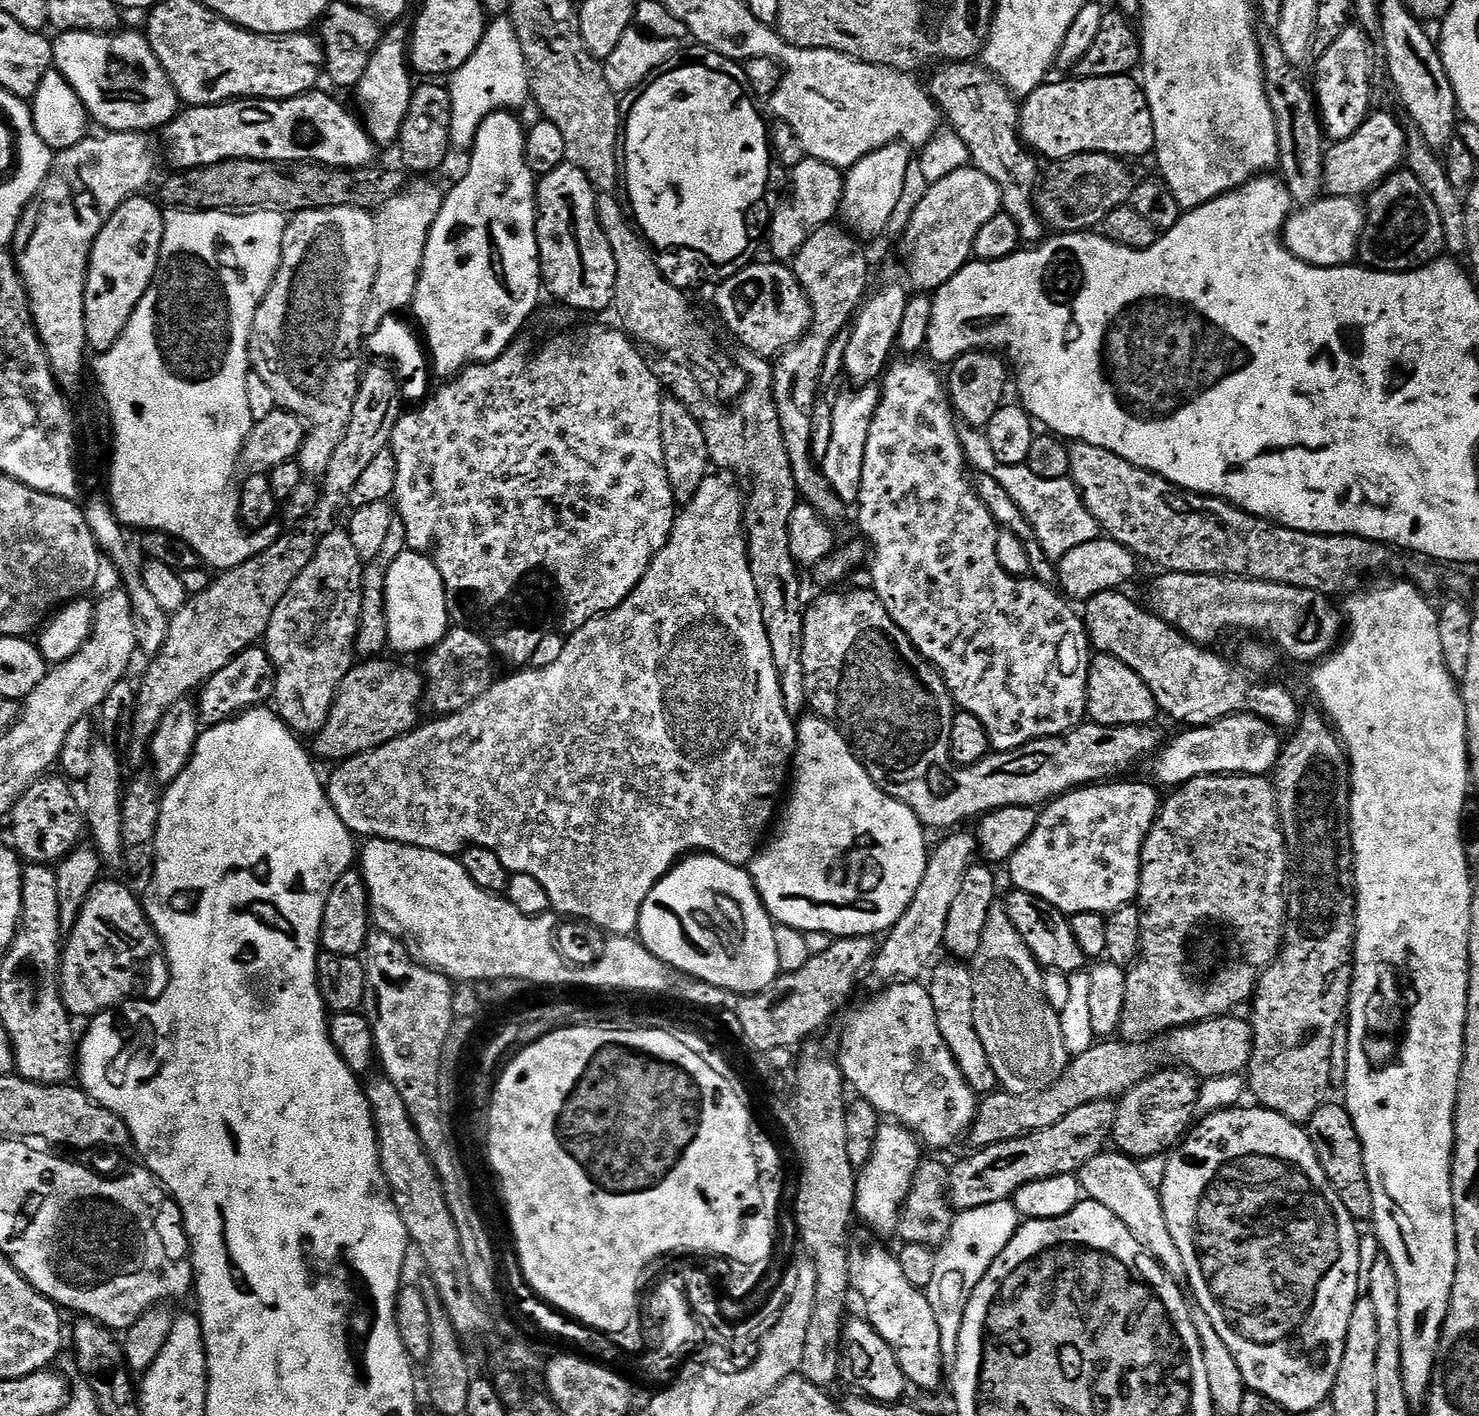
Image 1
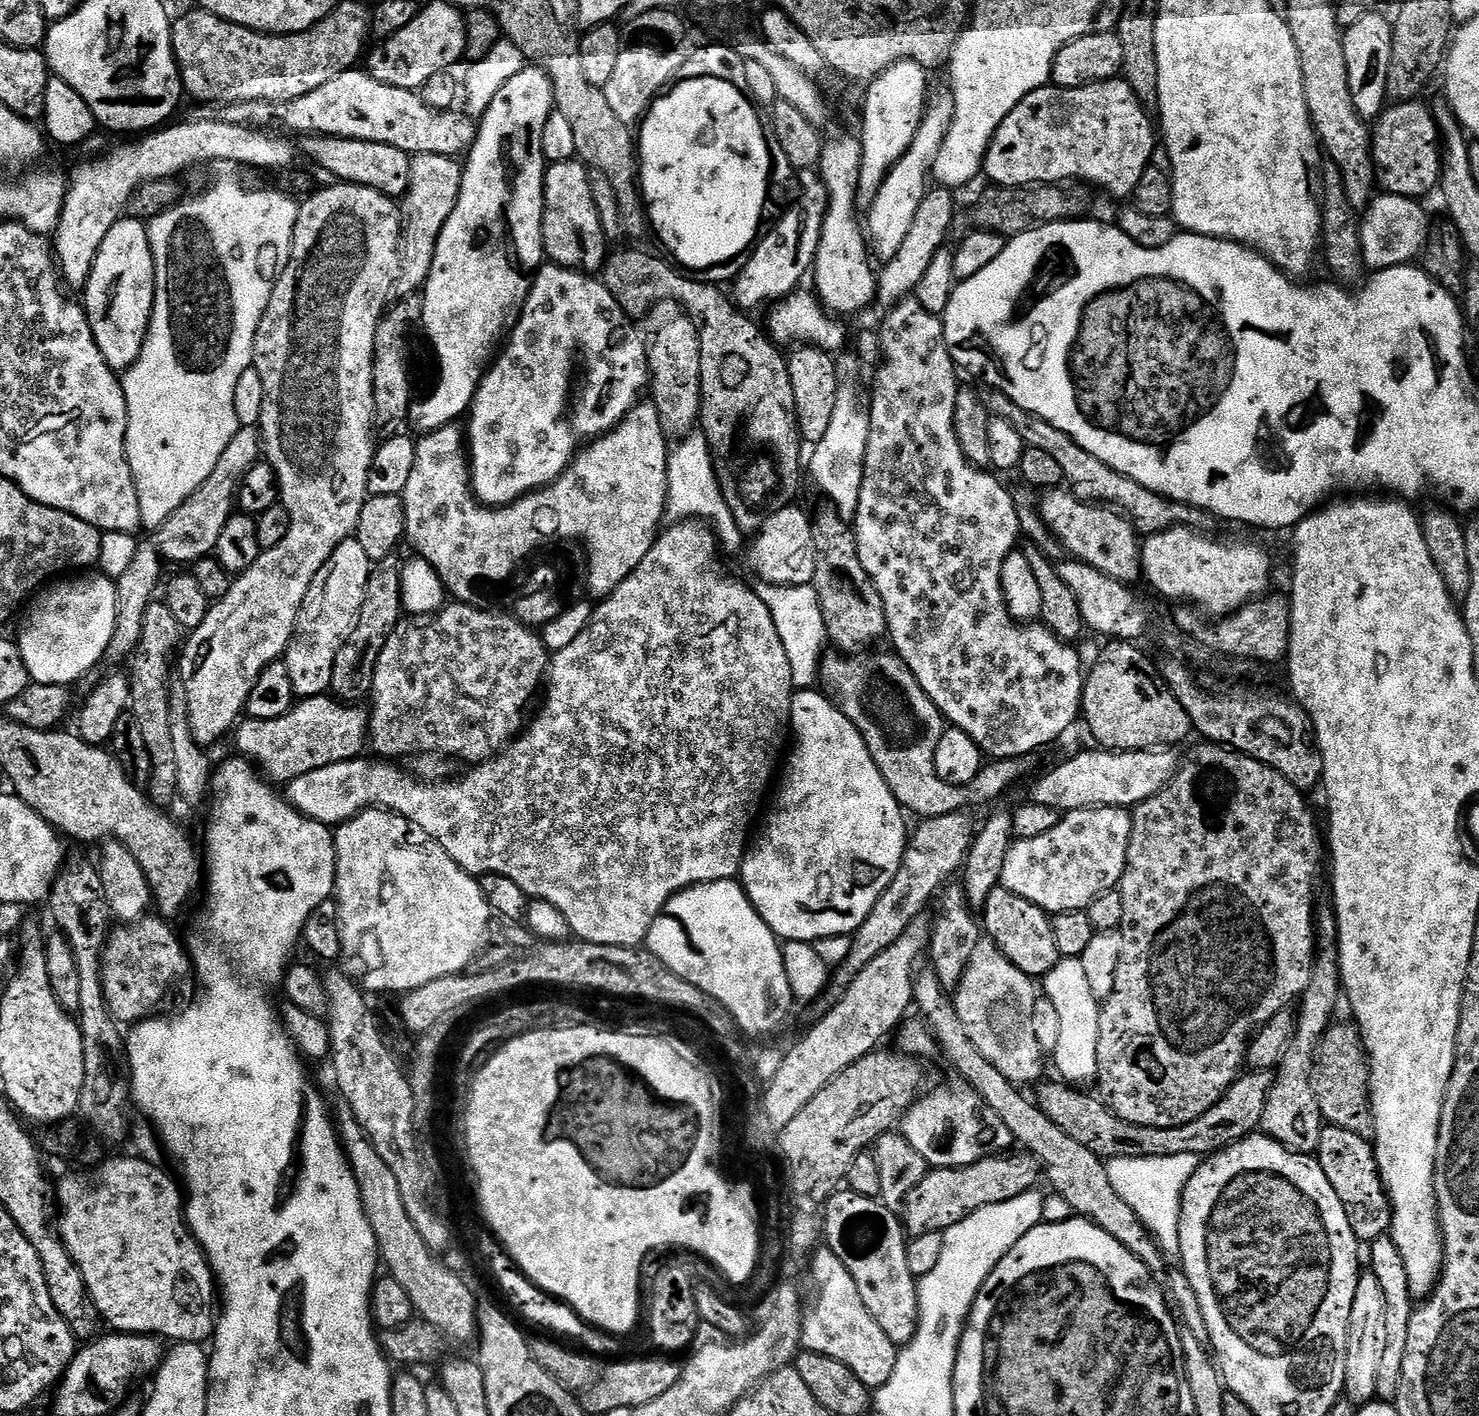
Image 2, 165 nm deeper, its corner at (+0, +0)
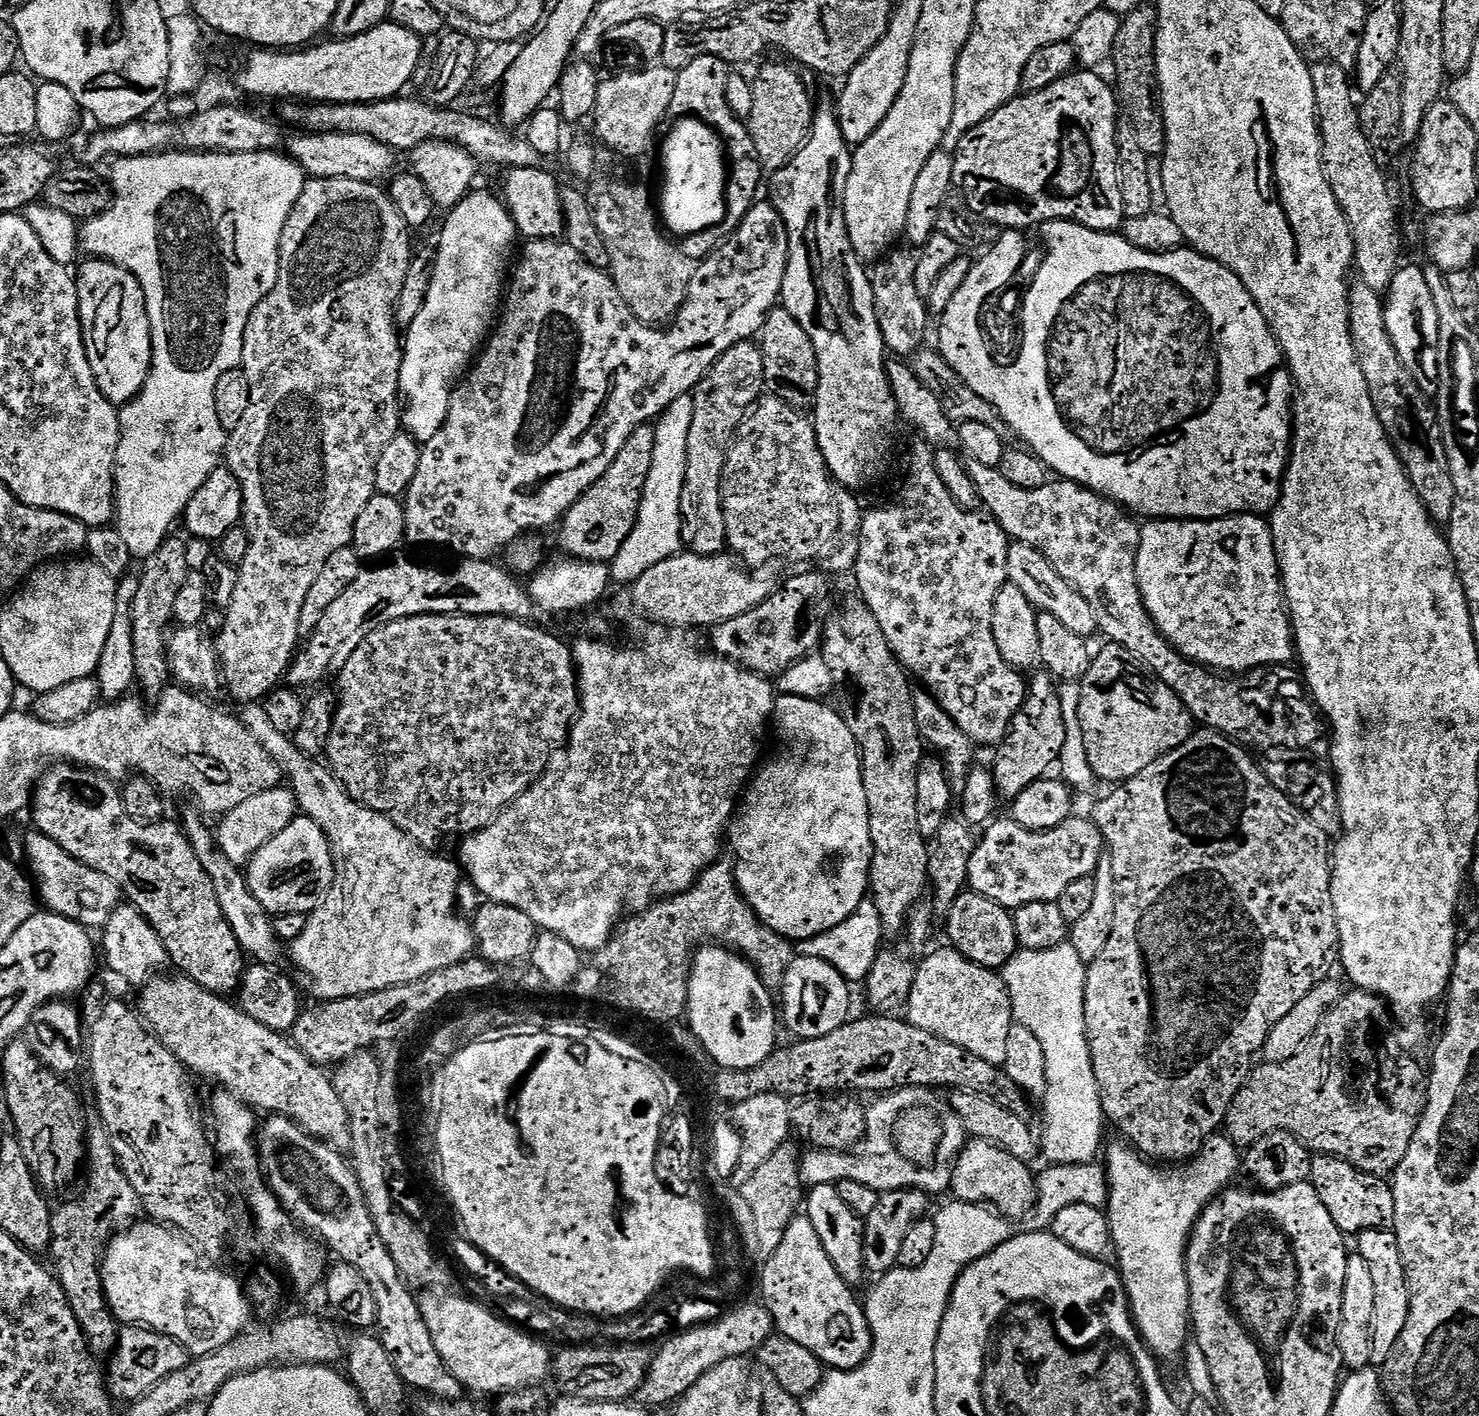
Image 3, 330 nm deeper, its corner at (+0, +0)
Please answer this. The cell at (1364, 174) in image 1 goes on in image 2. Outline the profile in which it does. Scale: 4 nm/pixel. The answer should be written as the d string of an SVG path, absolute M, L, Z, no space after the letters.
M1419 99L1393 103L1385 107L1376 117L1374 127L1370 132L1370 164L1374 176L1380 179L1381 189L1387 190L1394 196L1410 196L1421 198L1428 191L1435 189L1440 183L1440 162L1442 159L1438 145L1438 129L1433 111L1426 105L1420 104Z

